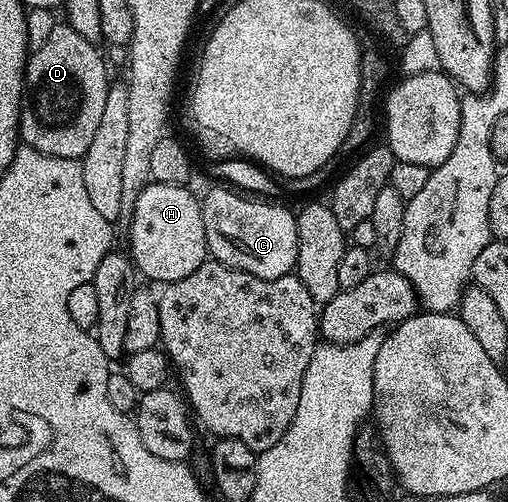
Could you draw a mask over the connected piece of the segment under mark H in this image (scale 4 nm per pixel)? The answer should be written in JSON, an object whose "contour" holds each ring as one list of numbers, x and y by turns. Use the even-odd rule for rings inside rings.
{"contour":[[149,183,136,198,128,239,128,255,134,267,150,280,169,282,188,278,196,266,208,258,204,218,199,197,189,192,189,187,181,184]]}

